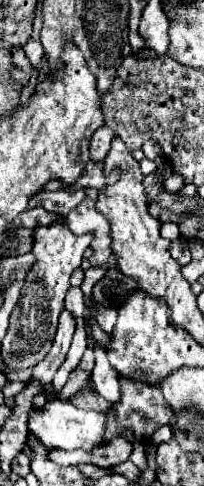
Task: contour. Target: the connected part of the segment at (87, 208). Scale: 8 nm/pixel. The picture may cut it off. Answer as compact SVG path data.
M86 198L66 216L66 224L74 234L92 234L90 248L94 254L90 256L92 266L104 266L110 254L110 224L100 212L96 211L96 202Z

